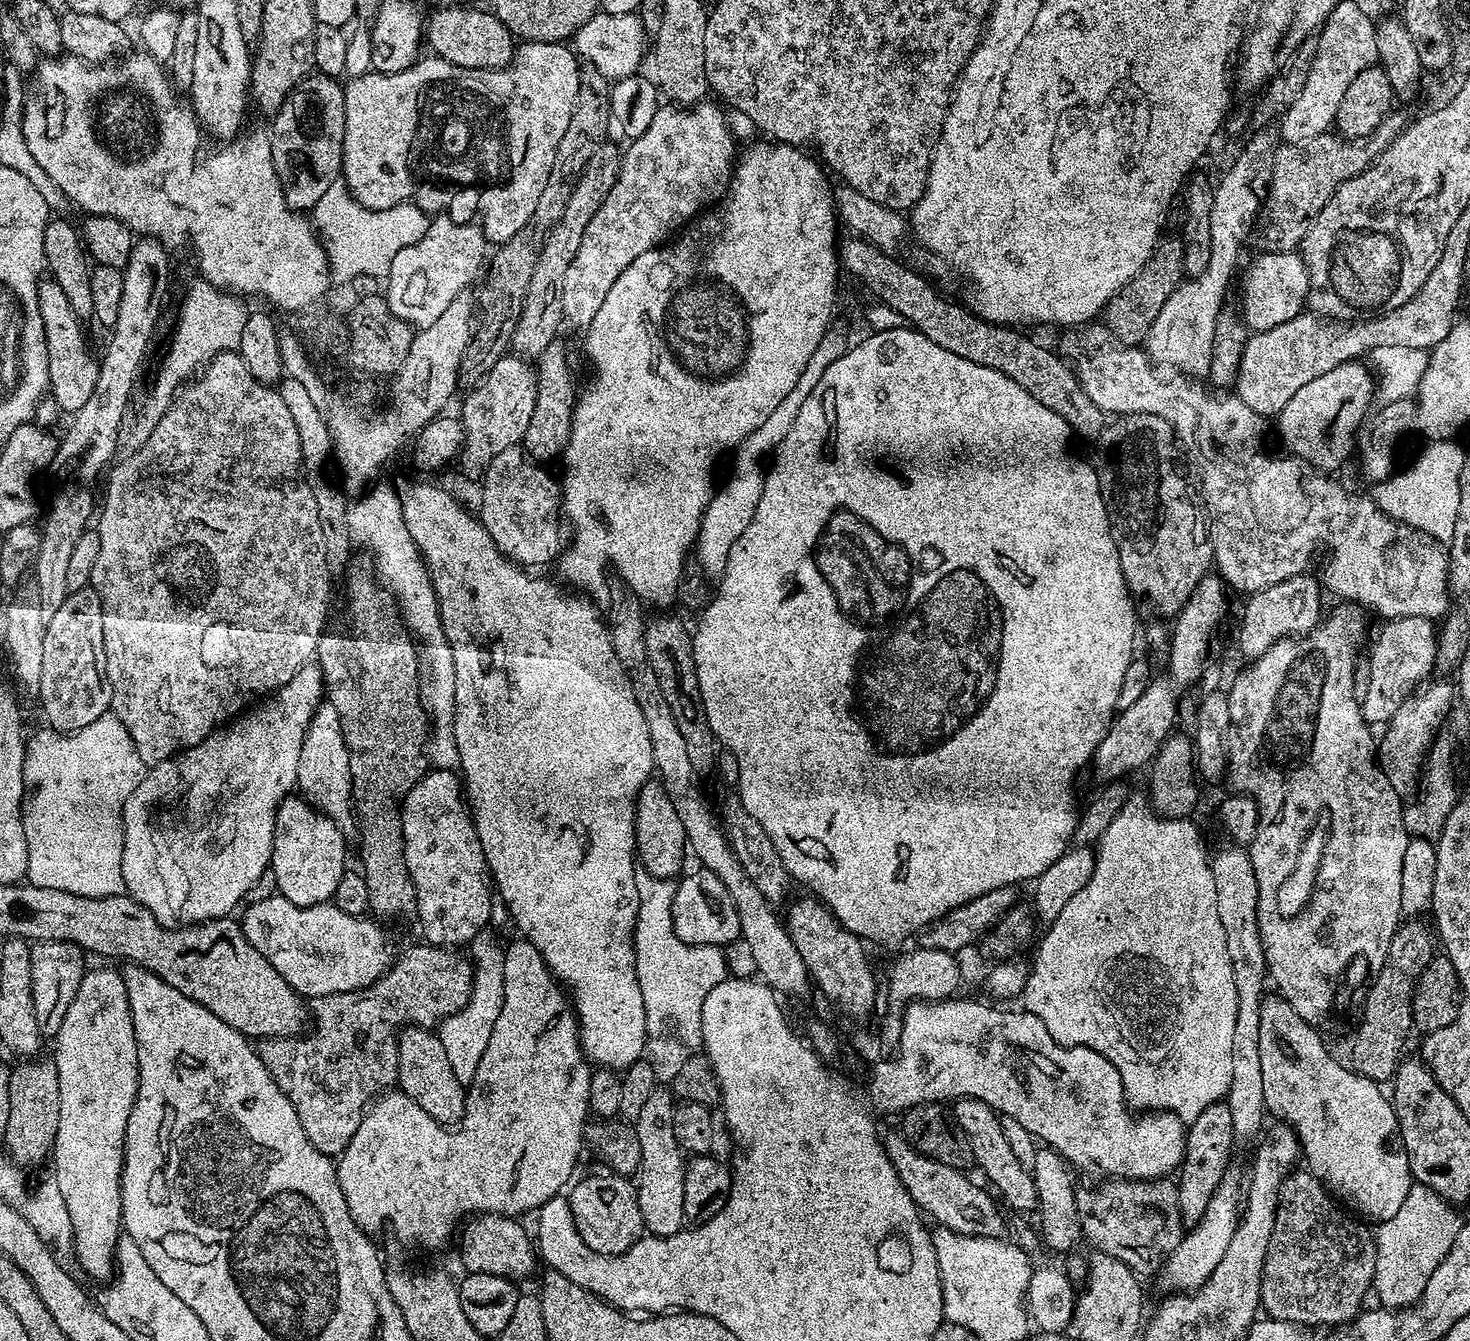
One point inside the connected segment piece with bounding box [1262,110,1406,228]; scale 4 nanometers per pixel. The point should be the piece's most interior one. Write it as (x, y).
(1305, 176)

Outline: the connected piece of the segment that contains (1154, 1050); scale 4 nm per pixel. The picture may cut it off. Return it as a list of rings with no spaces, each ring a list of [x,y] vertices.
[[[1129,798],[1124,808],[1111,822],[1110,828],[1106,830],[1103,839],[1098,844],[1098,849],[1095,851],[1096,865],[1094,866],[1094,874],[1090,877],[1090,882],[1082,887],[1063,907],[1056,921],[1052,922],[1048,927],[1048,934],[1039,941],[1036,954],[1036,962],[1030,966],[1030,973],[1028,976],[1028,983],[1026,984],[1023,993],[1022,1001],[1023,1007],[1027,1011],[1033,1012],[1037,1018],[1042,1022],[1042,1026],[1046,1026],[1046,1030],[1050,1030],[1052,1037],[1063,1044],[1066,1048],[1089,1048],[1098,1054],[1102,1054],[1112,1065],[1118,1070],[1118,1074],[1122,1074],[1122,1086],[1124,1087],[1124,1099],[1128,1101],[1128,1107],[1133,1110],[1171,1110],[1181,1120],[1191,1122],[1202,1114],[1204,1108],[1214,1106],[1216,1103],[1223,1101],[1227,1097],[1230,1090],[1231,1075],[1233,1073],[1233,1035],[1234,1024],[1237,1021],[1238,1015],[1238,997],[1237,987],[1234,986],[1234,971],[1230,962],[1229,951],[1226,950],[1226,935],[1223,929],[1221,919],[1218,918],[1217,909],[1217,891],[1215,889],[1214,874],[1212,873],[1212,865],[1210,863],[1209,851],[1206,852],[1202,845],[1200,845],[1200,832],[1192,825],[1191,819],[1168,819],[1165,816],[1157,814],[1150,807],[1147,799],[1136,800],[1136,798]]]

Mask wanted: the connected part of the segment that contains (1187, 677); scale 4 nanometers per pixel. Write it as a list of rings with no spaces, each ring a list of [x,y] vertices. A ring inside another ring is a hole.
[[[1209,574],[1198,582],[1194,594],[1186,602],[1186,606],[1181,610],[1179,616],[1175,617],[1173,628],[1170,628],[1170,639],[1166,644],[1166,657],[1168,656],[1168,680],[1153,679],[1152,685],[1134,702],[1134,706],[1123,709],[1122,714],[1113,719],[1112,725],[1108,728],[1108,733],[1102,738],[1094,750],[1090,761],[1090,768],[1096,771],[1096,776],[1101,781],[1101,785],[1108,785],[1112,780],[1123,780],[1131,777],[1131,772],[1136,772],[1140,767],[1151,765],[1159,748],[1163,745],[1165,739],[1173,735],[1175,724],[1178,724],[1178,701],[1180,695],[1188,687],[1195,685],[1203,674],[1206,665],[1209,663],[1208,647],[1212,644],[1212,635],[1216,632],[1216,627],[1224,620],[1224,615],[1228,612],[1228,596],[1226,585],[1219,575]]]

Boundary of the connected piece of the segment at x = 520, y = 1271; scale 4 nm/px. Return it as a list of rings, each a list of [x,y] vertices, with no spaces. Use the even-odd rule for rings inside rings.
[[[480,1214],[469,1219],[458,1236],[460,1260],[468,1267],[467,1271],[506,1276],[513,1282],[526,1279],[538,1265],[538,1248],[529,1229],[527,1232],[520,1223],[511,1216],[495,1214]]]

